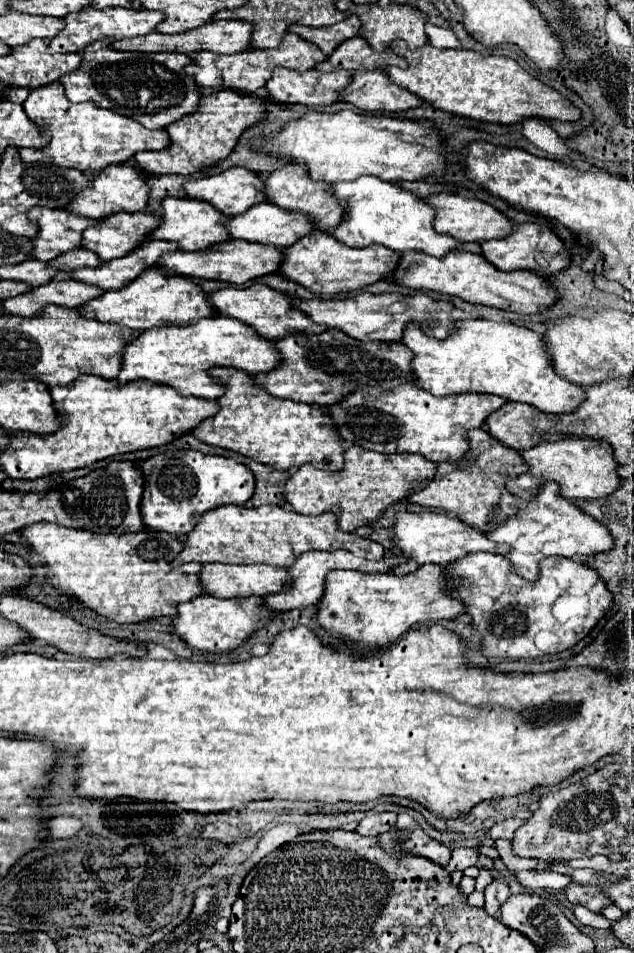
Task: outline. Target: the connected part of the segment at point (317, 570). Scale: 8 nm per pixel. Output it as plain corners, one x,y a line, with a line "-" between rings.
312,551
312,553
304,553
302,557
298,557
296,565
288,567
290,575
292,575
292,587
284,593
264,597
264,605
268,609
274,609
274,611
290,611
290,609
296,609
296,607
316,605
320,601
320,597
324,595
326,577
332,569
354,569
354,571
362,571
362,573
372,575
372,573
388,573
404,561
408,561
404,555
388,555
382,561
368,561
368,559
356,557
354,553
348,553
348,551

